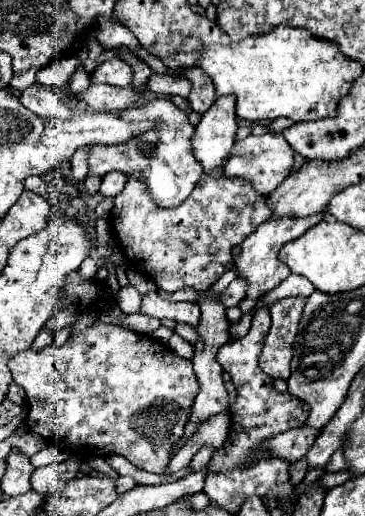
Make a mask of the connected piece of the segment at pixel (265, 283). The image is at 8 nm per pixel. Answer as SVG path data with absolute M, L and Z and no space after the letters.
M323 214L311 216L311 220L279 220L279 224L271 224L271 220L267 220L251 236L247 236L247 240L243 240L241 252L237 256L233 256L233 268L237 272L237 278L247 282L247 298L257 300L261 294L273 290L275 286L279 286L291 274L291 270L277 260L279 250L287 242L303 236L319 220L323 220Z

